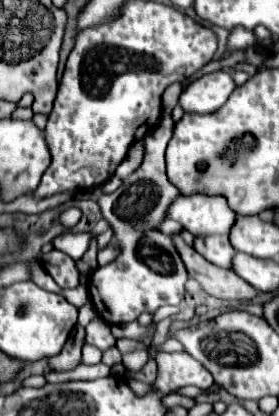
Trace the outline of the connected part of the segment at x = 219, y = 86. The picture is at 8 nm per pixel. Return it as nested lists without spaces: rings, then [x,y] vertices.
[[[225,70],[211,72],[191,82],[187,90],[181,94],[179,104],[183,106],[185,112],[201,112],[201,114],[213,112],[229,100],[235,88],[237,84],[229,72]]]

